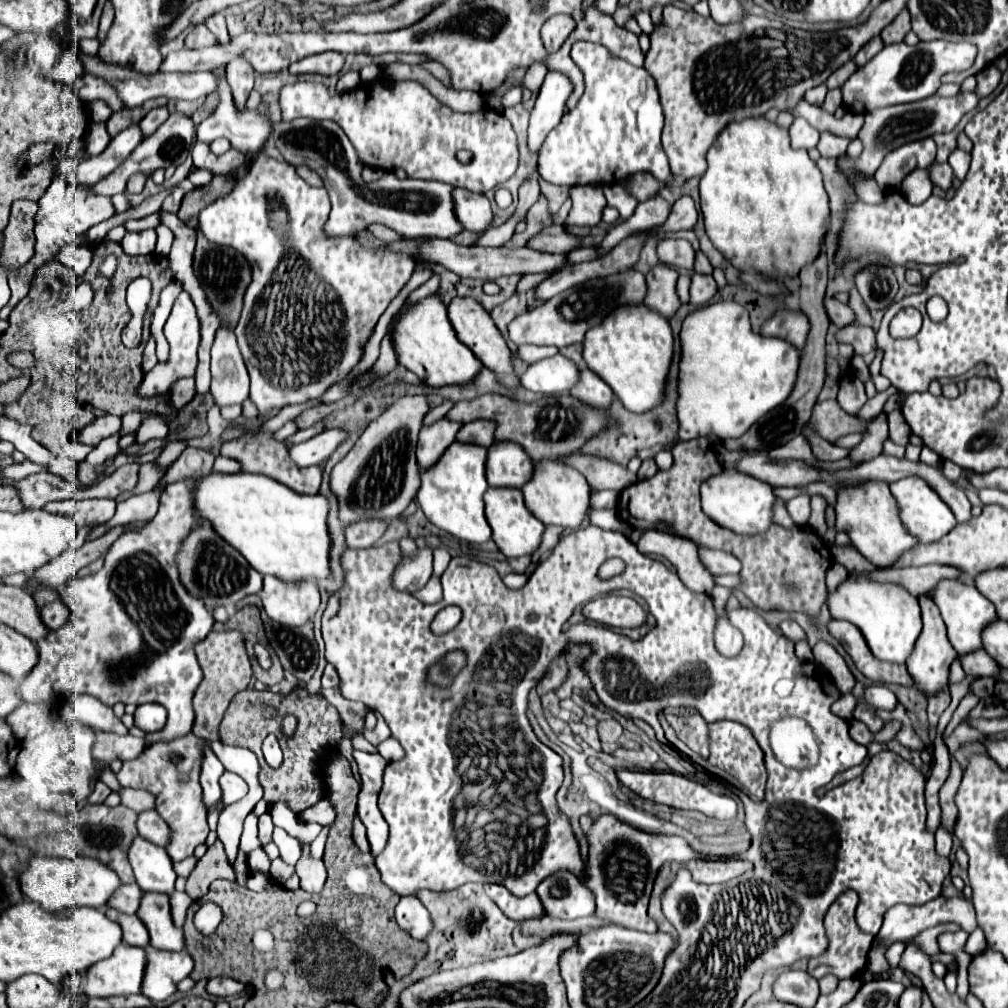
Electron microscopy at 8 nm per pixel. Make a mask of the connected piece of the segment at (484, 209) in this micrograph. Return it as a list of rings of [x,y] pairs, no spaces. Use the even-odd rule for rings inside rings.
[[[456,187],[452,191],[454,197],[454,215],[464,229],[482,231],[492,221],[490,201],[482,193],[470,193],[468,189]]]

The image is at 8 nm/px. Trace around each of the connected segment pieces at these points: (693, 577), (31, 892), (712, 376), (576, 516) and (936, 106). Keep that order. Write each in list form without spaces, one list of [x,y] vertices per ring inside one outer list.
[[[646,531],[638,543],[638,551],[644,555],[662,555],[678,569],[678,577],[692,589],[700,593],[712,593],[714,577],[702,565],[698,557],[698,547],[682,537],[668,535],[662,531]]]
[[[32,857],[30,867],[20,875],[22,893],[38,903],[42,909],[56,913],[70,907],[94,907],[102,909],[108,905],[110,897],[116,893],[120,881],[118,875],[102,865],[98,859],[76,857],[76,859],[52,859],[52,857]]]
[[[722,301],[696,309],[684,319],[682,325],[682,359],[680,359],[680,399],[678,399],[678,419],[680,419],[680,439],[688,441],[694,437],[704,437],[716,433],[720,439],[740,437],[766,415],[770,409],[778,407],[786,397],[790,397],[796,375],[798,375],[798,349],[790,347],[788,341],[776,337],[756,335],[750,327],[748,311],[734,303]]]
[[[540,461],[534,467],[534,477],[522,489],[526,507],[544,525],[560,525],[566,531],[574,531],[588,517],[590,509],[590,485],[576,469],[562,465],[560,461]]]
[[[960,91],[954,97],[932,95],[922,101],[914,101],[914,103],[906,103],[906,105],[892,105],[892,107],[884,107],[884,109],[866,113],[864,127],[858,133],[858,139],[864,145],[864,151],[858,157],[856,167],[866,175],[874,175],[888,151],[892,151],[908,141],[914,141],[914,139],[932,137],[934,133],[952,131],[958,125],[958,121],[962,119],[962,115],[972,111],[978,105],[978,101],[980,101],[980,97],[976,91]]]

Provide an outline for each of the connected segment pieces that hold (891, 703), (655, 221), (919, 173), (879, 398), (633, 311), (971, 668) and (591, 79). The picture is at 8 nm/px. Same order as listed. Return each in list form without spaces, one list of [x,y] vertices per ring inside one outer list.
[[[870,685],[870,687],[864,689],[864,697],[862,697],[860,703],[868,705],[868,707],[874,707],[874,709],[894,711],[896,705],[898,705],[898,699],[888,687],[884,687],[884,685]]]
[[[654,195],[650,197],[646,203],[638,203],[634,215],[622,223],[616,223],[606,239],[602,241],[602,245],[598,247],[600,255],[608,253],[614,245],[618,245],[622,239],[626,239],[628,235],[632,233],[638,233],[638,231],[646,231],[650,227],[656,227],[656,225],[662,225],[666,221],[666,217],[670,215],[670,205],[666,199],[662,199],[660,195]]]
[[[924,169],[912,171],[904,181],[904,197],[910,203],[918,205],[918,203],[926,201],[930,195],[932,195],[932,183],[928,179],[928,171],[924,171]]]
[[[890,385],[890,387],[888,387],[886,391],[882,391],[882,393],[876,393],[872,399],[866,401],[866,405],[856,413],[856,417],[858,417],[858,419],[872,419],[872,417],[876,417],[876,415],[882,411],[886,399],[892,397],[892,395],[896,395],[896,393],[900,393],[900,391],[898,391],[894,385]]]
[[[644,305],[616,309],[602,321],[602,325],[590,329],[584,339],[584,359],[588,367],[600,375],[622,405],[634,413],[646,413],[662,405],[672,353],[674,343],[668,321],[658,317],[658,313],[644,309]]]
[[[984,649],[974,651],[966,657],[962,657],[960,661],[962,661],[964,671],[972,677],[990,677],[990,679],[1000,677],[1000,667],[996,665],[996,661]]]
[[[578,41],[572,45],[572,59],[584,71],[586,91],[578,101],[578,105],[572,111],[566,111],[558,127],[554,127],[548,133],[540,149],[538,173],[550,183],[566,185],[566,187],[590,185],[590,183],[598,183],[598,185],[616,183],[636,171],[650,173],[658,181],[666,183],[670,179],[670,165],[660,145],[664,113],[662,113],[658,89],[650,73],[646,73],[644,67],[634,67],[628,61],[614,57],[604,45],[588,43],[588,41]]]

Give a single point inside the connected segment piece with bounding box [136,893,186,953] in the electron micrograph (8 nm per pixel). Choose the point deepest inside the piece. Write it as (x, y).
(154, 910)

